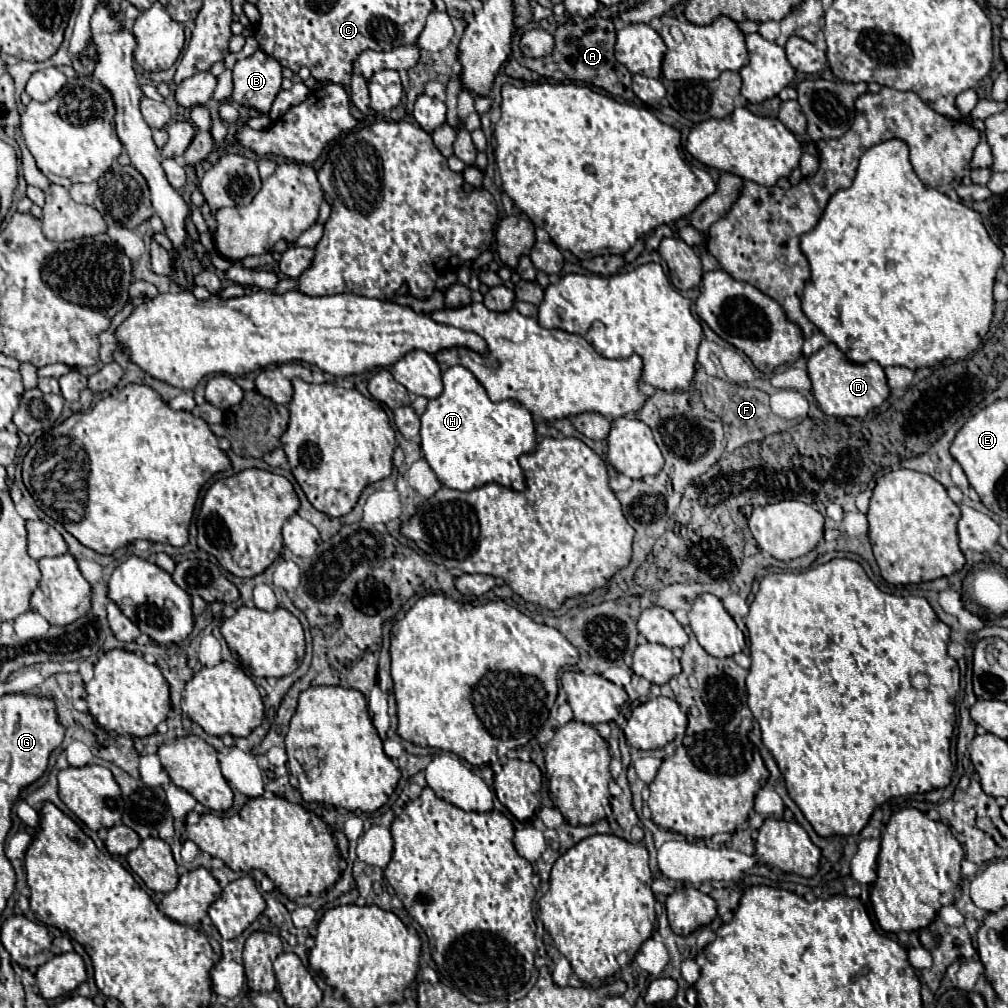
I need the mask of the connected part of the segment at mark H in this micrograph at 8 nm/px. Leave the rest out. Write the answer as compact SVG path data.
M461 365L443 371L443 393L427 403L421 415L421 451L439 481L457 491L471 491L487 483L523 491L525 479L517 457L537 445L531 413L517 401L493 403L475 375Z

